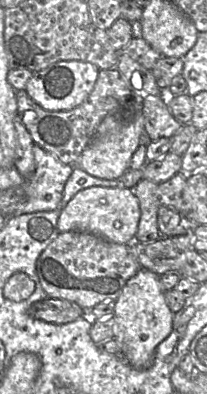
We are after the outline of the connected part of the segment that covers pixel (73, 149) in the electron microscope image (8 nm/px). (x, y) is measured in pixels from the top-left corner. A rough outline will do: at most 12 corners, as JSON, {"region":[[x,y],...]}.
{"region":[[116,68],[99,70],[71,110],[45,110],[16,91],[34,143],[77,166],[107,115],[131,116],[134,96]]}

